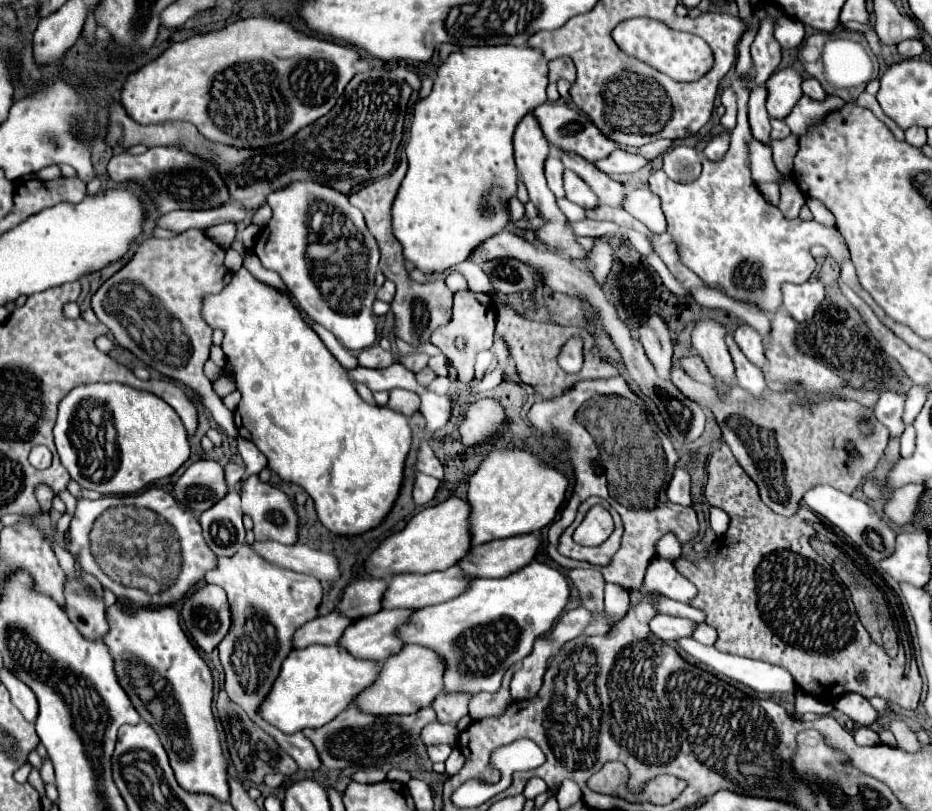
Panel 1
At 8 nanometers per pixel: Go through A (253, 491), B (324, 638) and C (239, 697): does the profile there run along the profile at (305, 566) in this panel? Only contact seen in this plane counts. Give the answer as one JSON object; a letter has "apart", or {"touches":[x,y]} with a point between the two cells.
{"A":{"touches":[277,541]},"B":"apart","C":{"touches":[284,567]}}

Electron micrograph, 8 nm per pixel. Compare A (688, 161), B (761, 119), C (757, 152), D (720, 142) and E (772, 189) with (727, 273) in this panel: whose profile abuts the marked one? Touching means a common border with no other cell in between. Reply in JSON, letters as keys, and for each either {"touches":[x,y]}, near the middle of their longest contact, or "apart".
{"A":{"touches":[684,182]},"B":{"touches":[748,117]},"C":{"touches":[749,162]},"D":{"touches":[723,154]},"E":{"touches":[764,197]}}

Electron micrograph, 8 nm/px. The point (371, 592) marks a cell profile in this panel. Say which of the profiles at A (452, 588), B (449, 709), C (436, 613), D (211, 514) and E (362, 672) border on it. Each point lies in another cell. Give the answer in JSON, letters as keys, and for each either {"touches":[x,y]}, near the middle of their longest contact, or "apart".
{"A":{"touches":[381,595]},"B":"apart","C":"apart","D":"apart","E":"apart"}

